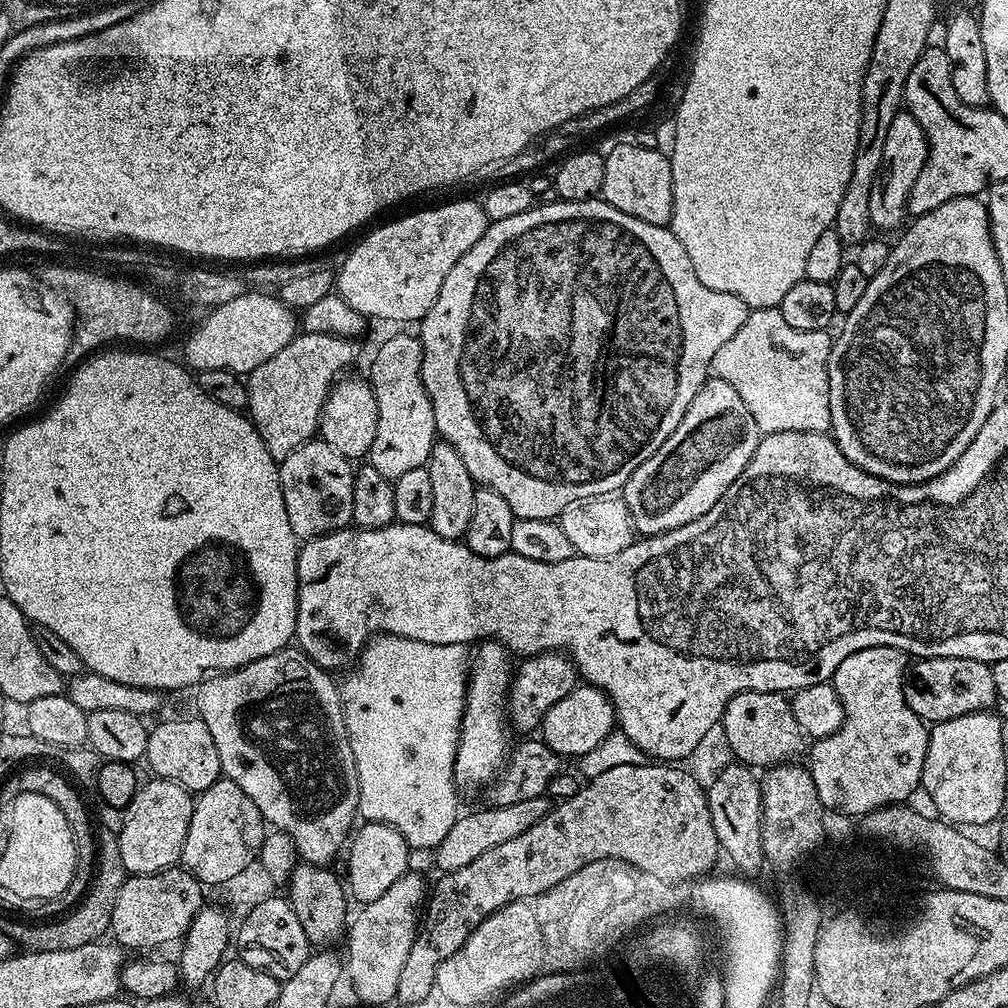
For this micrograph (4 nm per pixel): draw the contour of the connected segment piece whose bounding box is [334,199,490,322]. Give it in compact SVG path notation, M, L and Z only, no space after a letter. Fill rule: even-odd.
M452 200L449 204L440 204L437 208L424 208L421 212L412 212L401 220L392 220L381 228L376 228L365 240L360 240L348 252L344 265L334 276L334 288L343 300L366 318L376 320L413 320L419 322L434 306L442 282L452 267L482 238L490 221L484 212L483 203L476 200Z

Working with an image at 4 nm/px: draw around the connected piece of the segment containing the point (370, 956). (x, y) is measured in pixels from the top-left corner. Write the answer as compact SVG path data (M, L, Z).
M405 872L382 898L374 898L374 902L363 905L356 921L353 919L347 929L346 980L352 983L357 998L364 1004L392 1004L396 999L402 965L406 963L422 923L422 909L426 904L424 880L423 875Z

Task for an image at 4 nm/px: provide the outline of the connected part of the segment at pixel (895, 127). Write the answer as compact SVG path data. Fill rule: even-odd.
M901 110L894 122L890 122L890 131L886 133L886 147L882 150L882 166L870 190L870 222L873 229L881 228L888 232L891 228L899 229L905 223L908 199L914 190L914 182L918 182L918 174L922 174L922 166L926 166L927 157L928 139L922 126L918 126L918 118Z

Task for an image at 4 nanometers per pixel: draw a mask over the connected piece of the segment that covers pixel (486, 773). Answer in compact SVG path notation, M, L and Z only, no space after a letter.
M490 639L483 641L471 657L468 692L464 696L464 717L460 723L460 741L456 747L452 775L461 793L476 792L480 787L483 789L491 785L509 759L510 724L506 719L506 705L514 675L514 660L512 664L511 659L513 657L504 645Z

